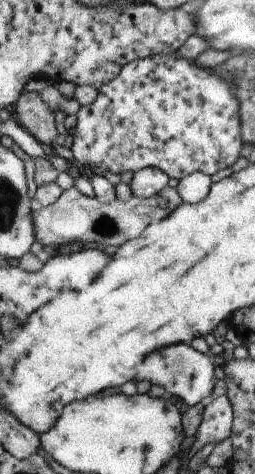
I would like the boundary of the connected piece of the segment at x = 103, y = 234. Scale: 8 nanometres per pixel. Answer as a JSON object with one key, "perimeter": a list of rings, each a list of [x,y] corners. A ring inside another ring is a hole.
{"perimeter":[[[166,186],[158,196],[150,200],[132,196],[132,200],[128,202],[116,200],[112,204],[104,204],[96,196],[88,198],[80,194],[78,188],[72,188],[64,192],[54,206],[48,206],[48,208],[42,206],[42,210],[34,212],[36,236],[38,236],[38,242],[52,248],[58,248],[66,242],[82,242],[84,246],[104,250],[108,246],[122,246],[128,240],[140,238],[146,228],[150,228],[158,220],[166,220],[168,214],[180,208],[182,204],[186,204],[186,200],[182,198],[180,190],[176,190],[174,186]]]}

